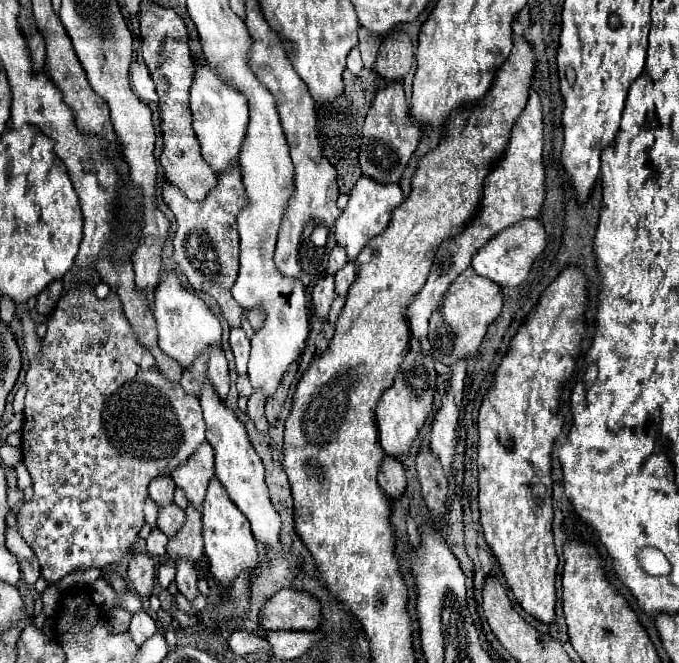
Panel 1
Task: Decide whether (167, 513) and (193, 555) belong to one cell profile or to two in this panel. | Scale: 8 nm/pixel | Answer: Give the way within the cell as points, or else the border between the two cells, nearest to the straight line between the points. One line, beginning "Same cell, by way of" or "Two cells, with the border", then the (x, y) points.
Two cells, with the border (170, 539), (174, 538), (174, 535), (177, 535), (183, 529), (183, 526), (186, 522), (185, 511)

